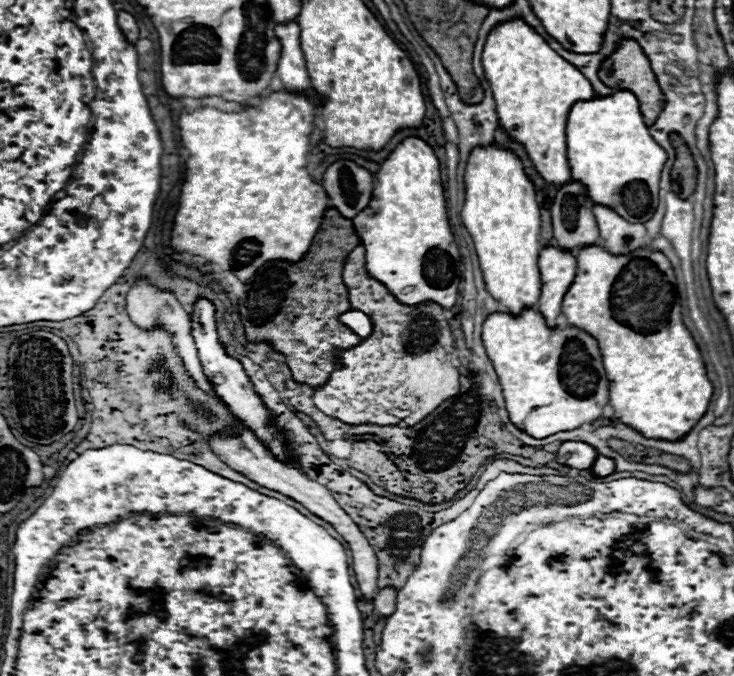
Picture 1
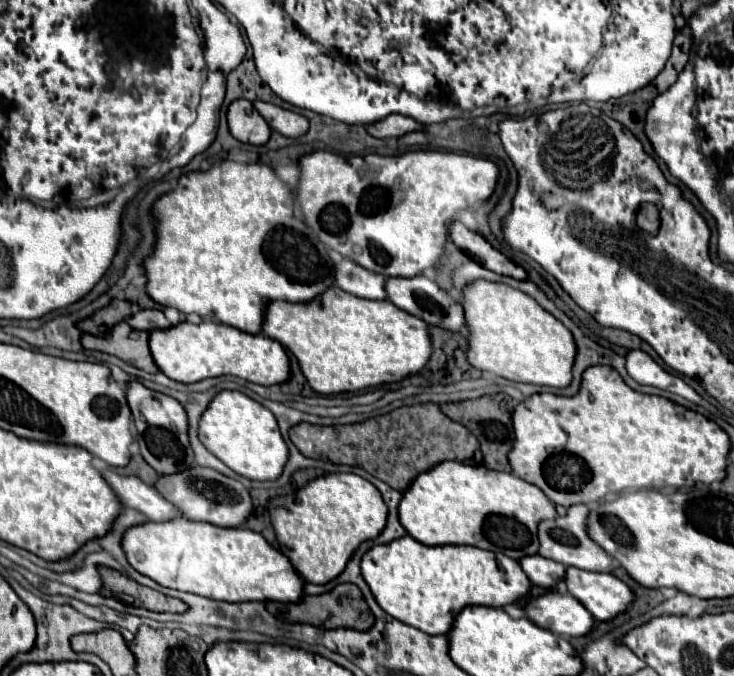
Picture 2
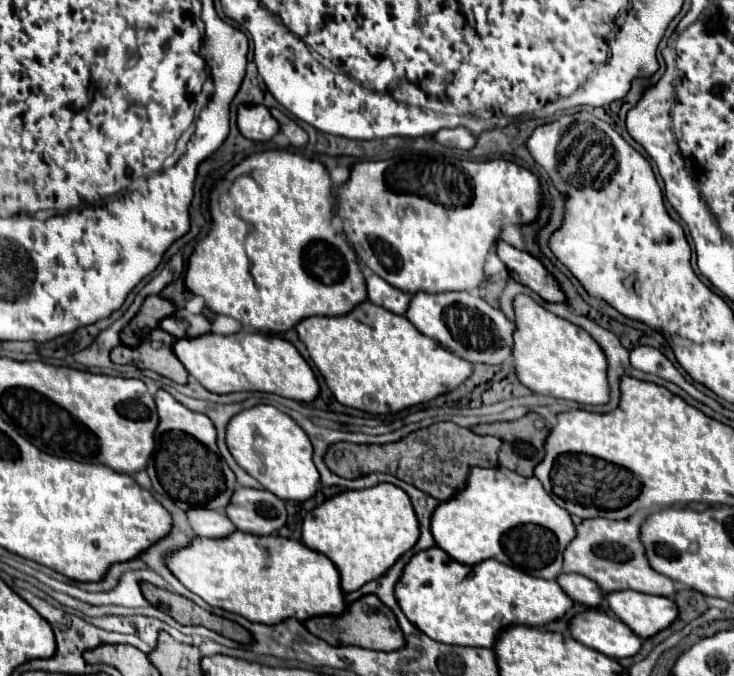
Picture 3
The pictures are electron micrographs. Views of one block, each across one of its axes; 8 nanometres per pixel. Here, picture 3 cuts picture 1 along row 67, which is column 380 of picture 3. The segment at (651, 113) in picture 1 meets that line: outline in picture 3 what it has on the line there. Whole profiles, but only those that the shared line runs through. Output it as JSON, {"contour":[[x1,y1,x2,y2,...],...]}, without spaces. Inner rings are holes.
{"contour":[[372,594,348,604,346,612,340,614,340,616,310,618,310,620,304,622,304,626,314,636,318,636,318,638,322,638,322,640,326,640,328,644,334,644,334,646,352,644,352,646,362,646,362,648,368,648,368,650,384,650,384,652,392,652,392,650,398,650,398,648,404,646,404,636,402,636,402,630,398,628,396,616,392,612,388,612,388,608]]}

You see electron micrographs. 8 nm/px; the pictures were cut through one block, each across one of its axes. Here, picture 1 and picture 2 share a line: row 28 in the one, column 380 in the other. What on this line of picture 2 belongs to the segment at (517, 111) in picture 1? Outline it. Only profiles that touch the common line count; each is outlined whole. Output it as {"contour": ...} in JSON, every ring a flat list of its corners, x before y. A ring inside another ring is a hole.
{"contour":[[350,472,320,476,292,496,274,498,268,504,268,512,280,550,290,558,302,578,312,584,328,584,340,576,352,552,364,540,374,540,384,530,388,518,388,506,380,490,372,482]]}

